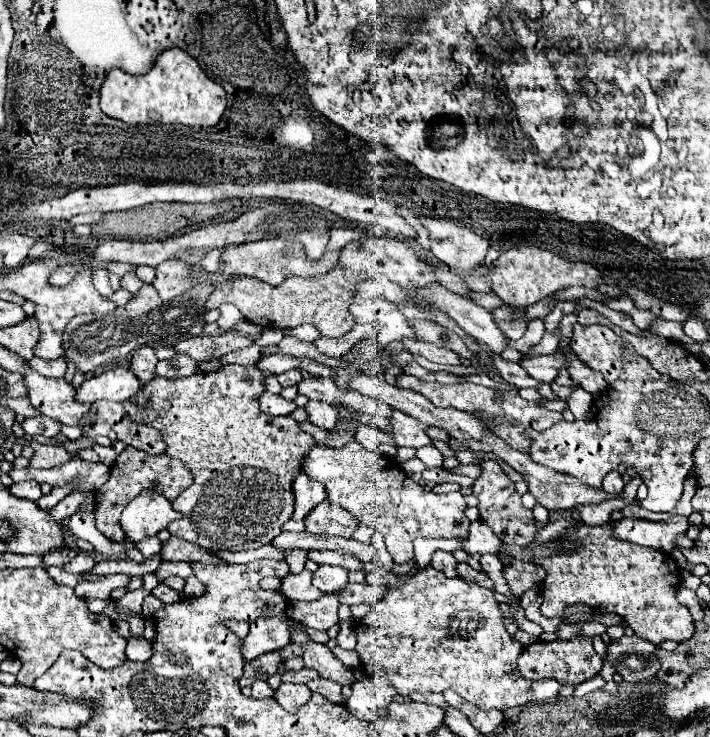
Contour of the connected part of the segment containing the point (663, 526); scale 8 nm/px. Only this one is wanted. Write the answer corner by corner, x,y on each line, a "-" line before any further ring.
675,514
669,520
661,520
661,522
621,518
621,520
611,520
609,524
615,538
629,540
647,548
671,552
677,544
691,546
691,540
687,538
689,520
687,516
681,514

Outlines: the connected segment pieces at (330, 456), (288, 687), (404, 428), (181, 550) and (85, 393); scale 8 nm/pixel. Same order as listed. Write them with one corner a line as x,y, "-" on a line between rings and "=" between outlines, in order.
347,442
341,448
311,448
303,460
303,470
325,484
331,504
349,510
361,524
373,526
385,536
387,544
393,544
395,564
413,560
415,538
465,538
469,532
469,520
463,514
467,504
461,492
425,492
419,482
399,468
397,460
369,452
357,442
=
281,684
275,692
275,700
289,712
305,704
311,696
313,692
309,690
307,684
=
393,408
393,416
389,418
391,430
389,438
397,446
411,446
411,448
421,448
431,442
431,438
425,434
425,424
397,408
=
171,536
167,542
163,542
163,560
165,562
205,562
205,564
221,564
223,560
215,556
211,550
193,546
191,542
183,538
=
115,368
93,376
91,380
87,378
77,388
75,400
83,404
95,404
99,400
123,402
131,398
139,390
139,386
139,380
135,380
135,374
129,368

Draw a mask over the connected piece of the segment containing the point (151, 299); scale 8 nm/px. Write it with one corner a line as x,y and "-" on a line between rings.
145,284
145,288
139,290
129,304
115,308
107,316
95,316
95,314
75,316
71,318
71,322
63,332
65,360
75,362
77,368
83,372
91,372
103,364
115,364
117,360
127,358
135,348
143,344
175,346
179,340
185,340
187,336
201,336
205,324
203,314
207,312
203,304
209,294
211,286
201,284
191,288
187,294
177,296
175,300
163,302
159,300
153,286

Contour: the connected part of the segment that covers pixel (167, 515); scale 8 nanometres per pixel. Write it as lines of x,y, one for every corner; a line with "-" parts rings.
143,490
125,506
121,514
121,528
129,540
137,542
147,536
155,536
177,518
179,512
173,510
171,502
163,494

